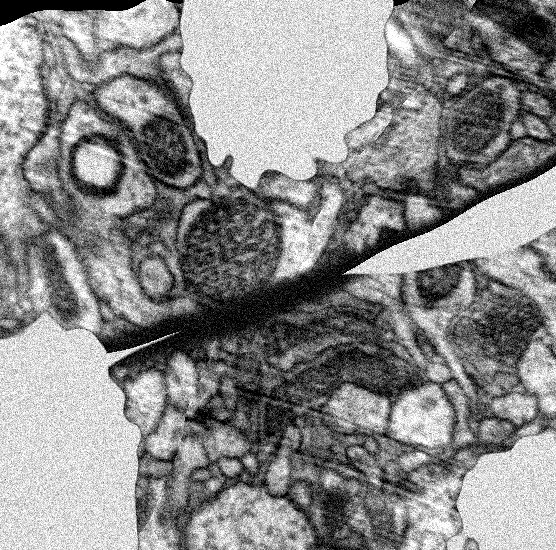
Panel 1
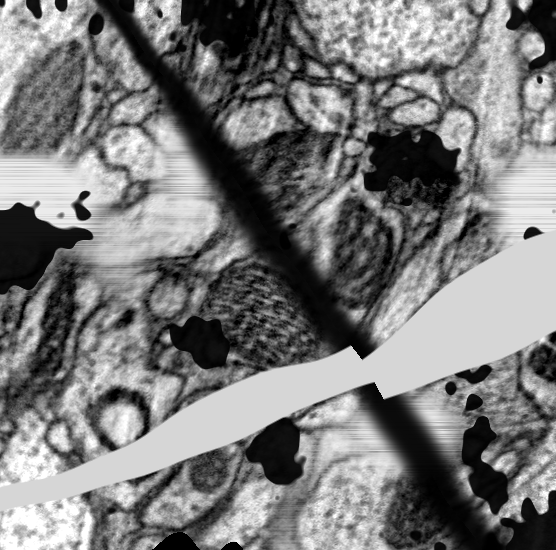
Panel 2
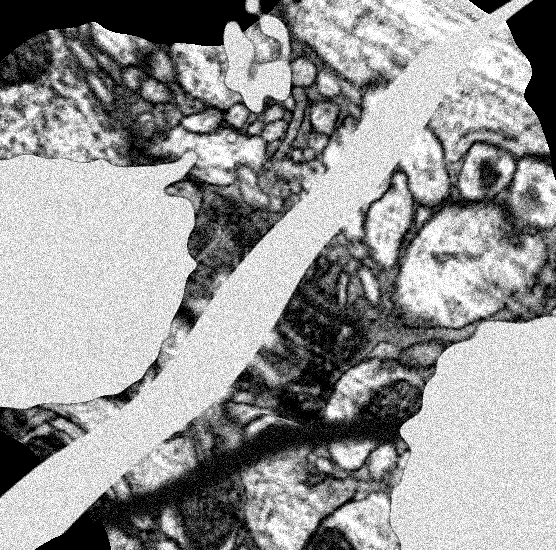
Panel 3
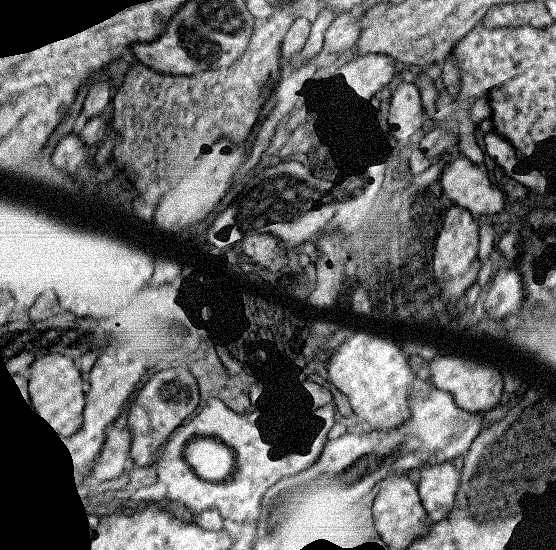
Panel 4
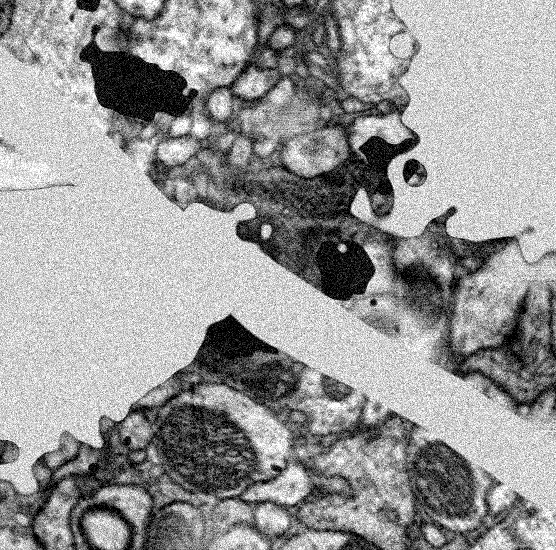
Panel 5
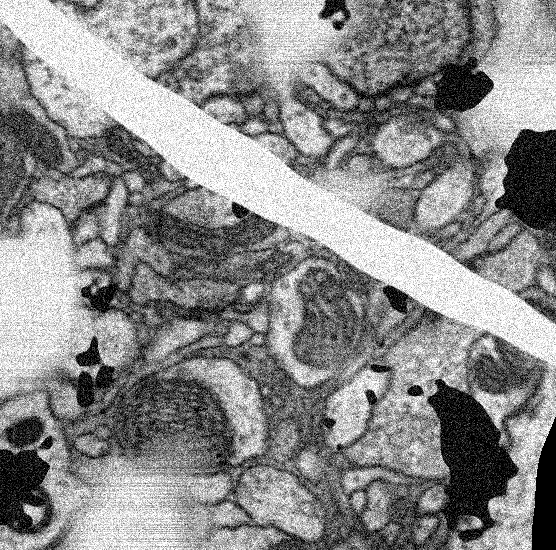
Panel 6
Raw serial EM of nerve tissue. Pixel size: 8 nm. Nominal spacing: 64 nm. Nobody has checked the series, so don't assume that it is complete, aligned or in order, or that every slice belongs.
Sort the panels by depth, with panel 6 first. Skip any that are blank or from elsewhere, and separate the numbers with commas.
6, 4, 2, 1, 5, 3

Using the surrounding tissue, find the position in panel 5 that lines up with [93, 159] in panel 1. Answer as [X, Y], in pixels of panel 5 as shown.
[100, 531]

